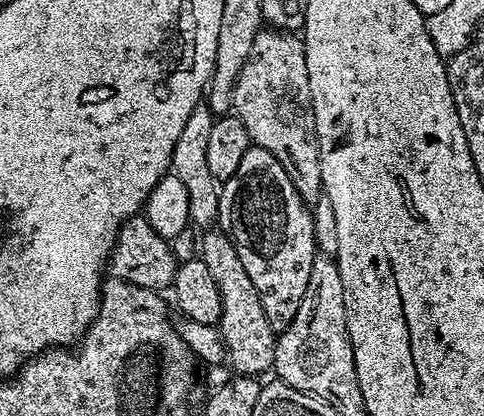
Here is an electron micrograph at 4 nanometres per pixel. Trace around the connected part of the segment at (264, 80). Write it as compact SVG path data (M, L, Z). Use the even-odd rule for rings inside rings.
M273 29L259 31L252 53L238 74L232 111L244 129L248 129L251 144L268 149L284 165L284 173L288 173L302 202L313 205L324 194L320 149L308 85L306 48L297 34Z

